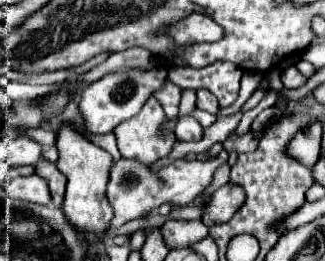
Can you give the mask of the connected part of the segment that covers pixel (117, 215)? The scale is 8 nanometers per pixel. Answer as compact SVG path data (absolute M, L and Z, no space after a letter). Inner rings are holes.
M223 150L216 160L200 162L200 160L174 160L168 166L160 168L158 172L152 172L148 164L142 164L138 160L120 158L114 162L110 170L110 182L106 196L110 200L110 206L114 210L114 218L110 222L112 228L118 228L126 224L128 220L140 218L150 214L152 210L160 208L162 204L176 204L176 206L188 206L192 200L212 182L214 170L228 160L228 154Z

